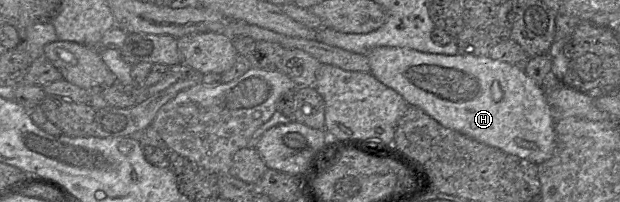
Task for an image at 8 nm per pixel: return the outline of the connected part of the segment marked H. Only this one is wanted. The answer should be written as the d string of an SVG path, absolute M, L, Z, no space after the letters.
M376 47L367 57L375 78L442 126L537 165L553 156L556 121L545 90L524 69L489 56L442 55L398 47Z

